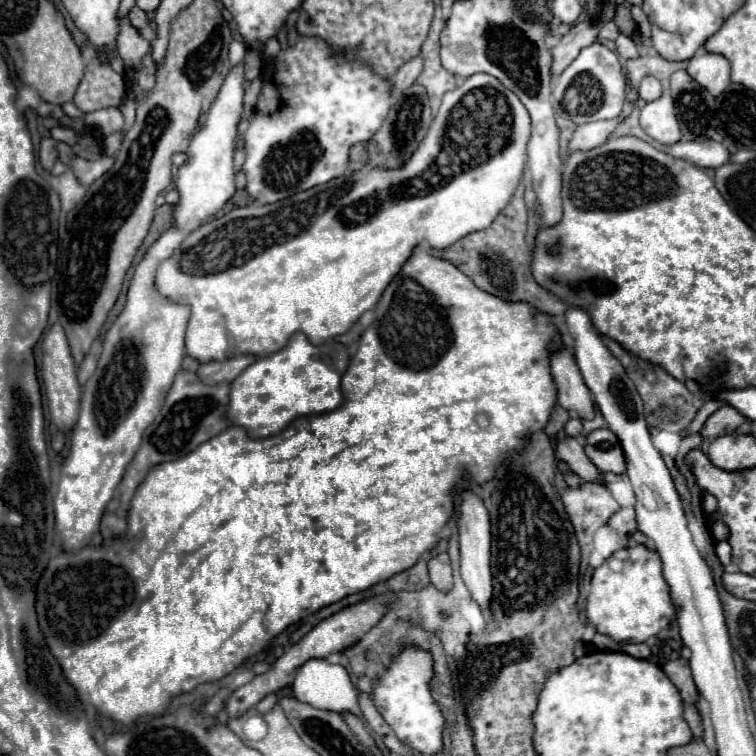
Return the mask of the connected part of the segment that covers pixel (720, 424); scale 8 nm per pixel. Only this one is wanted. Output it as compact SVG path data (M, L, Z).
M721 406L717 412L713 412L707 418L707 422L703 424L703 428L701 428L699 434L703 436L703 440L715 440L719 436L737 432L745 422L747 422L747 418L741 416L735 408Z

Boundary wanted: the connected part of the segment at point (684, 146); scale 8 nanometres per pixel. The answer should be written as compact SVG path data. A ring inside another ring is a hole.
M707 140L705 144L693 144L693 142L677 142L667 148L667 154L673 158L683 158L687 162L693 162L699 168L719 168L721 164L729 162L729 150L713 140Z

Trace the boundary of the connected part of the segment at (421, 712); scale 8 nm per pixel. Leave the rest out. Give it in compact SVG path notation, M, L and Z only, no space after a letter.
M405 648L397 660L389 666L389 672L377 680L373 688L373 702L385 722L393 728L397 738L423 754L435 754L443 748L441 730L443 730L443 714L435 704L429 692L429 680L433 676L433 660L429 652L421 652L419 648Z

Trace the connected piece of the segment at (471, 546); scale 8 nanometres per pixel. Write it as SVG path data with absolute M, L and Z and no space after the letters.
M465 490L461 492L461 504L459 504L459 520L457 520L457 530L459 530L459 550L461 550L461 576L465 586L469 588L473 600L481 606L485 616L489 616L489 600L491 600L491 532L489 532L489 514L483 504L483 500L471 492Z

